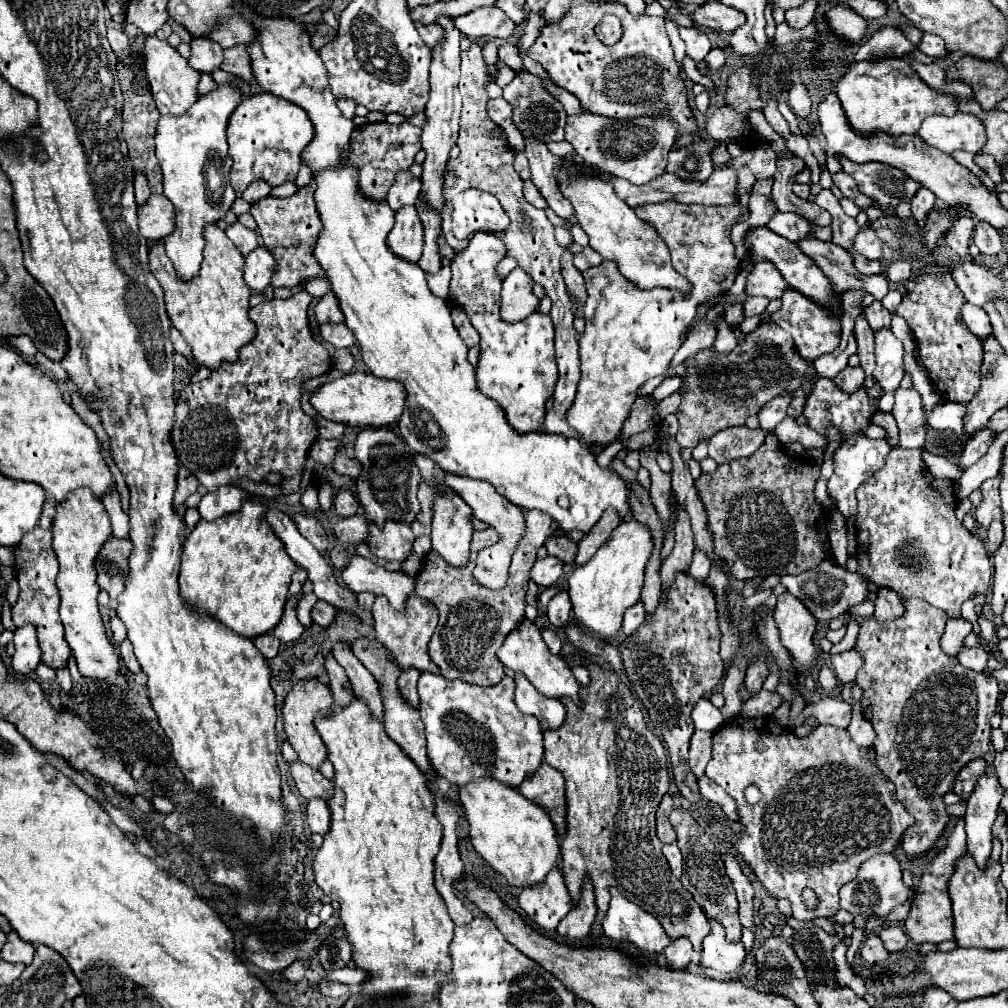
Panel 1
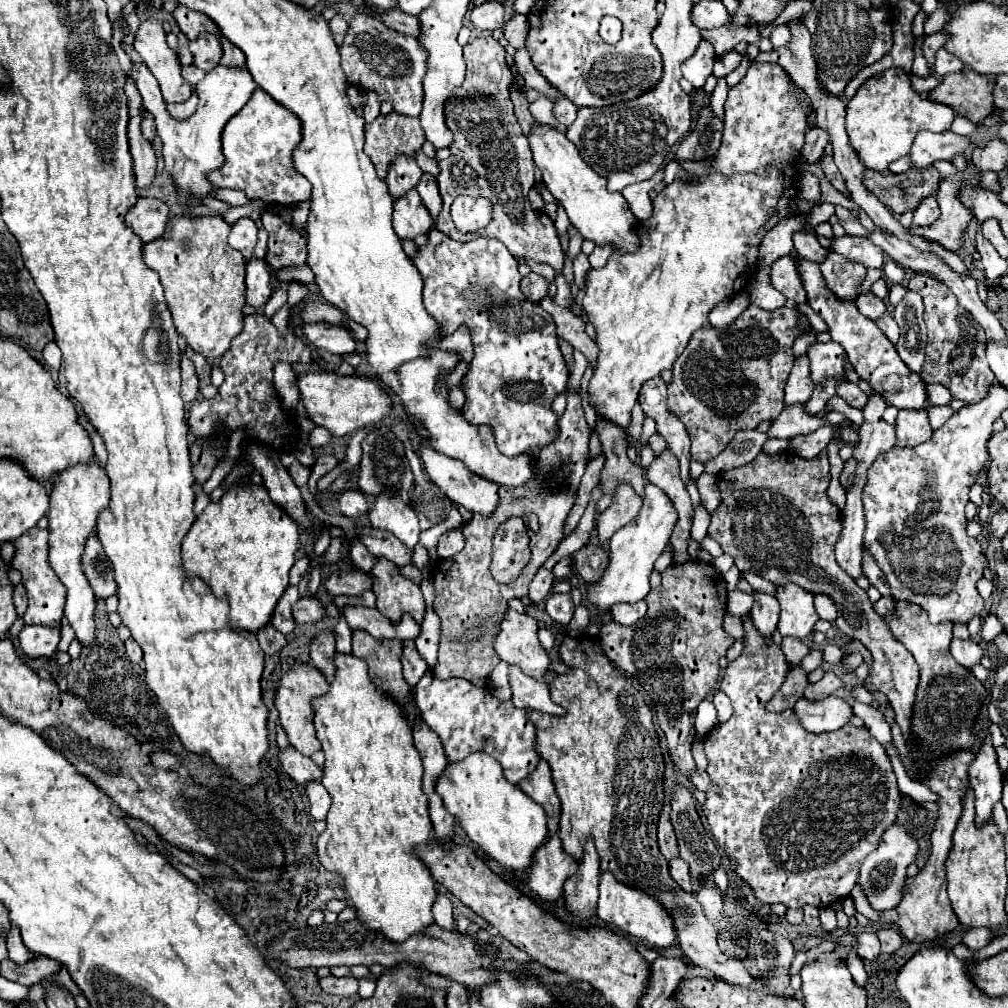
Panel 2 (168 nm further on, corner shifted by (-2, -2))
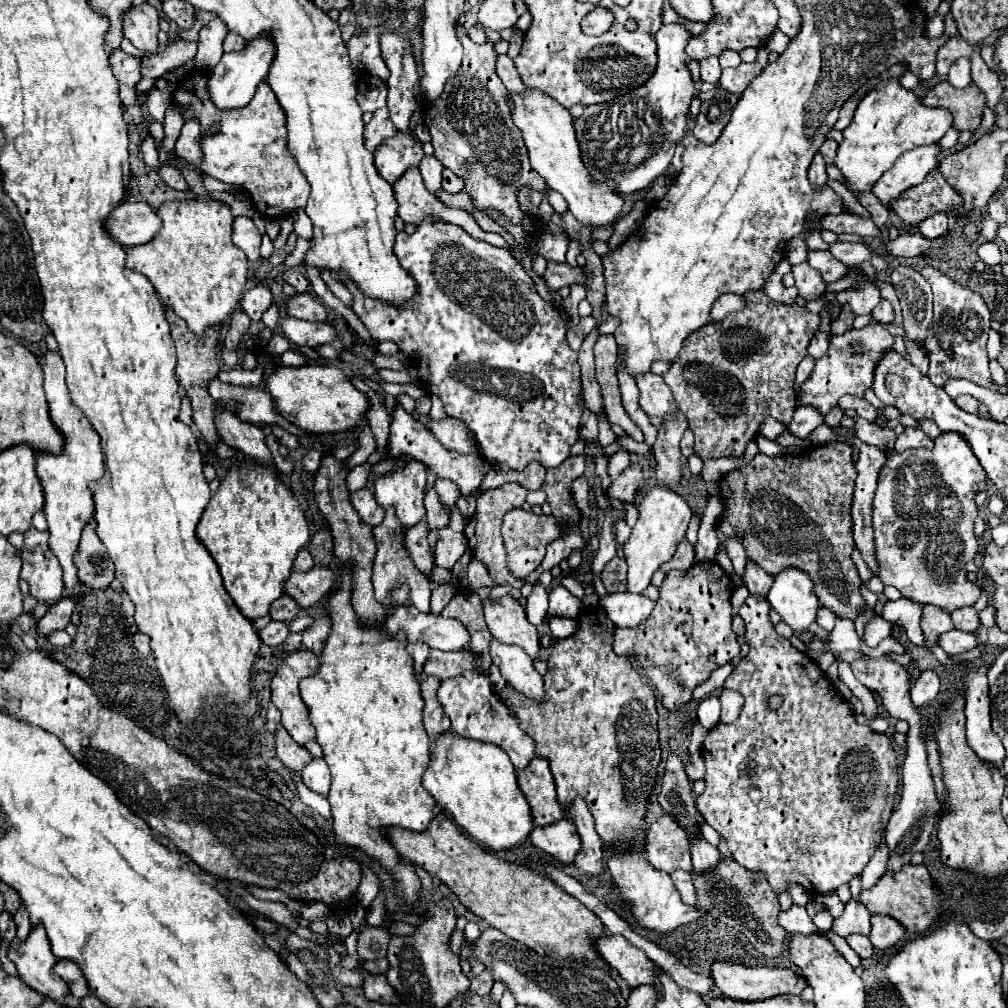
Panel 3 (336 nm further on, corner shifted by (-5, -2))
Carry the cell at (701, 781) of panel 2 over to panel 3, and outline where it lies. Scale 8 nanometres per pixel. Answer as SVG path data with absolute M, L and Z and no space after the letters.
M690 754L690 758L686 760L686 774L692 782L696 780L702 780L704 778L704 772L706 772L706 766L704 766L704 758L700 754Z

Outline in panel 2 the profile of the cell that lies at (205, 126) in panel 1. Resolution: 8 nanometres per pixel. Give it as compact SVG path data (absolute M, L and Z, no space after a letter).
M133 64L133 80L137 82L137 88L141 90L145 110L151 112L155 118L157 134L163 142L165 170L171 174L171 178L177 184L177 194L179 194L181 204L187 204L187 202L199 204L199 200L193 200L191 196L211 196L211 190L215 190L215 186L211 186L207 182L205 174L219 168L223 162L221 132L223 132L227 120L233 118L247 104L253 90L257 88L253 76L249 74L247 66L243 66L243 68L229 68L229 66L221 66L221 64L215 66L193 88L195 94L199 96L199 106L197 106L197 112L183 122L173 120L169 116L169 112L165 110L165 102L159 92L159 82L153 78L153 74L149 72L147 66Z

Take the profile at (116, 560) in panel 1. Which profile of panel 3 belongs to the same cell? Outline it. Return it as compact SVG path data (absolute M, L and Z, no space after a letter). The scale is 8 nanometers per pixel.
M94 522L82 532L74 564L78 566L78 578L88 588L108 588L108 584L114 580L114 564L96 534Z

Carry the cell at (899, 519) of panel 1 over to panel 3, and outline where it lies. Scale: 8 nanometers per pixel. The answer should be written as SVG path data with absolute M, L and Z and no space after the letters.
M942 432L934 440L934 448L916 448L904 452L888 452L886 462L880 470L878 488L874 494L874 538L876 538L876 558L880 562L878 578L902 592L904 598L916 604L932 604L942 610L954 612L964 606L972 606L982 590L972 584L964 568L978 554L978 542L972 532L976 520L974 498L986 488L986 474L972 448L960 434Z

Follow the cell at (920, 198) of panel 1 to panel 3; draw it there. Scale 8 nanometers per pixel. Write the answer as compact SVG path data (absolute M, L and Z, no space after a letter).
M942 212L934 214L932 218L920 222L918 230L920 230L920 234L924 234L928 238L938 238L938 236L946 234L946 230L948 230L948 214L942 214Z

